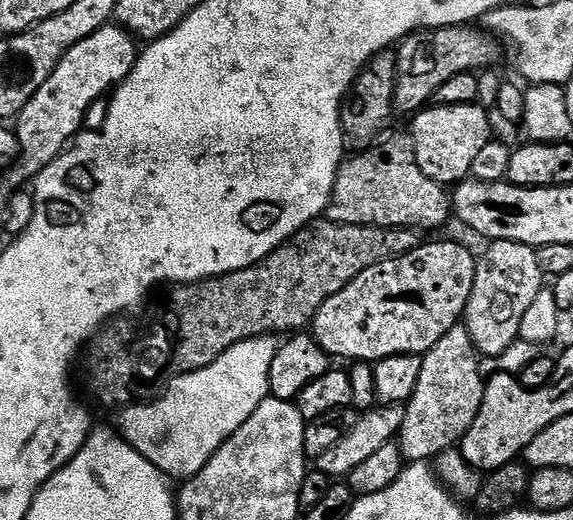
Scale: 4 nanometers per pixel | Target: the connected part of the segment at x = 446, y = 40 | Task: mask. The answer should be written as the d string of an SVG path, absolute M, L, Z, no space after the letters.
M472 25L445 26L442 30L410 34L400 43L397 50L394 111L398 115L416 114L436 95L440 86L451 80L451 76L484 72L496 67L498 65L496 62L501 58L501 50L503 51L503 46L498 39Z

